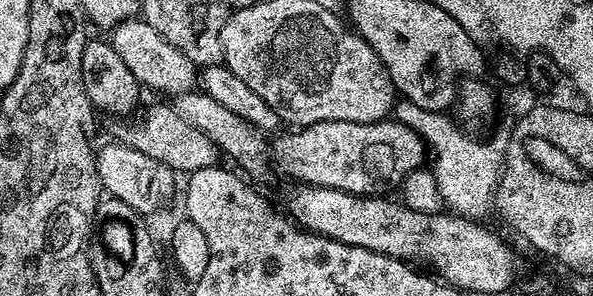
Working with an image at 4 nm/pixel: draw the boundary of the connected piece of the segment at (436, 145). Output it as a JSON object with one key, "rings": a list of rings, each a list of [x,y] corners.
{"rings":[[[405,98],[394,104],[393,113],[396,120],[411,127],[426,141],[432,161],[434,159],[431,170],[446,208],[457,216],[480,221],[489,213],[492,214],[512,130],[508,126],[501,127],[486,140],[479,139],[461,129],[463,127],[455,119],[456,124],[447,117],[446,112],[429,111]]]}

